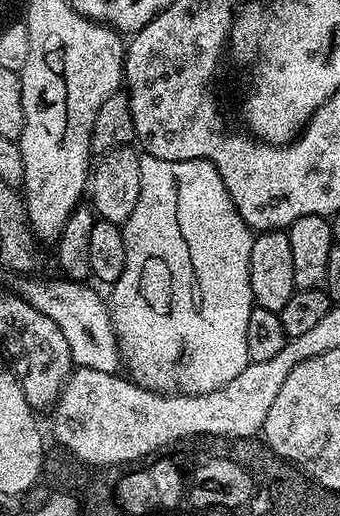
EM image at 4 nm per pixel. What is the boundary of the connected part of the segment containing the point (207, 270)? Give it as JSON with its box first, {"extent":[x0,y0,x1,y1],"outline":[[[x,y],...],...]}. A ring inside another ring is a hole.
{"extent":[107,154,255,395],"outline":[[[142,154],[140,160],[139,173],[142,175],[142,185],[139,188],[139,199],[129,219],[123,224],[127,261],[123,265],[123,273],[111,285],[110,291],[113,292],[107,295],[109,316],[113,322],[113,331],[117,335],[121,362],[128,378],[151,391],[186,395],[202,395],[208,391],[217,391],[227,381],[235,381],[235,377],[239,377],[239,373],[243,373],[243,369],[250,363],[247,353],[247,321],[251,321],[255,304],[249,280],[249,258],[255,235],[245,224],[243,217],[239,217],[223,185],[223,177],[219,177],[213,163],[208,163],[206,159],[160,159],[147,154]]]}

